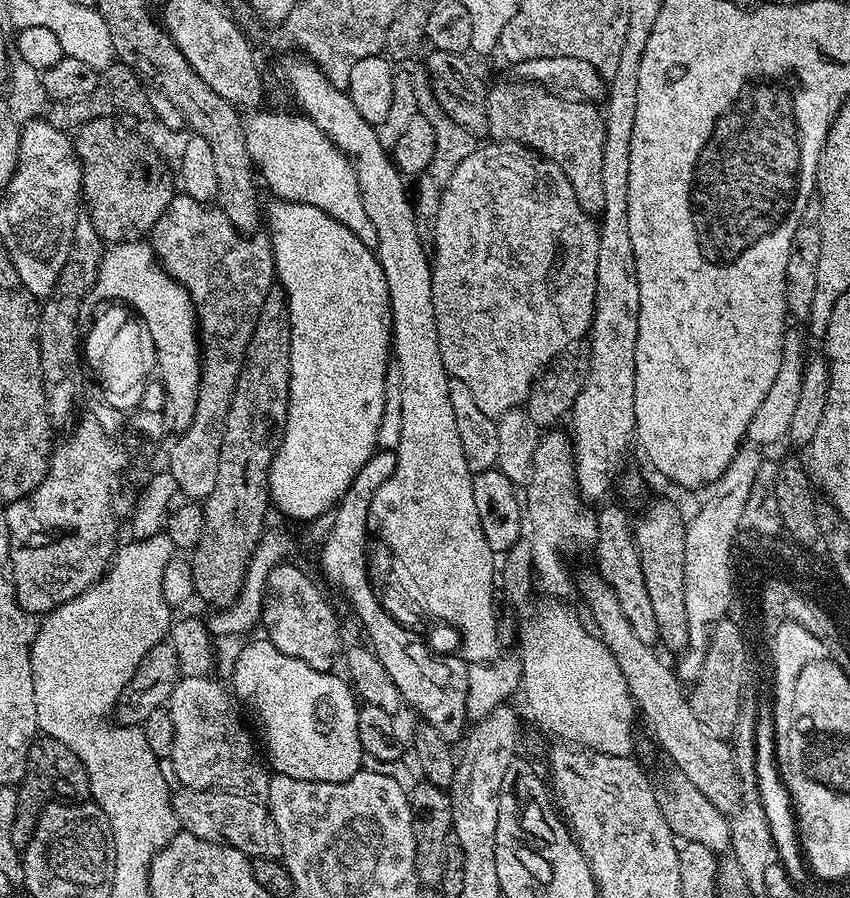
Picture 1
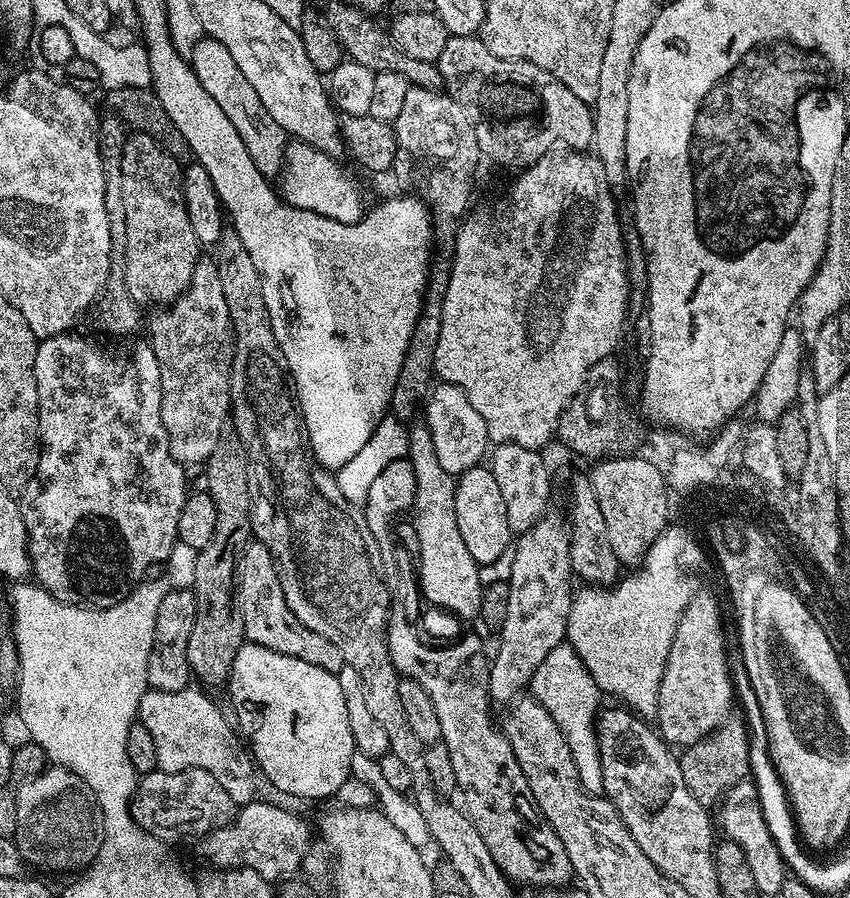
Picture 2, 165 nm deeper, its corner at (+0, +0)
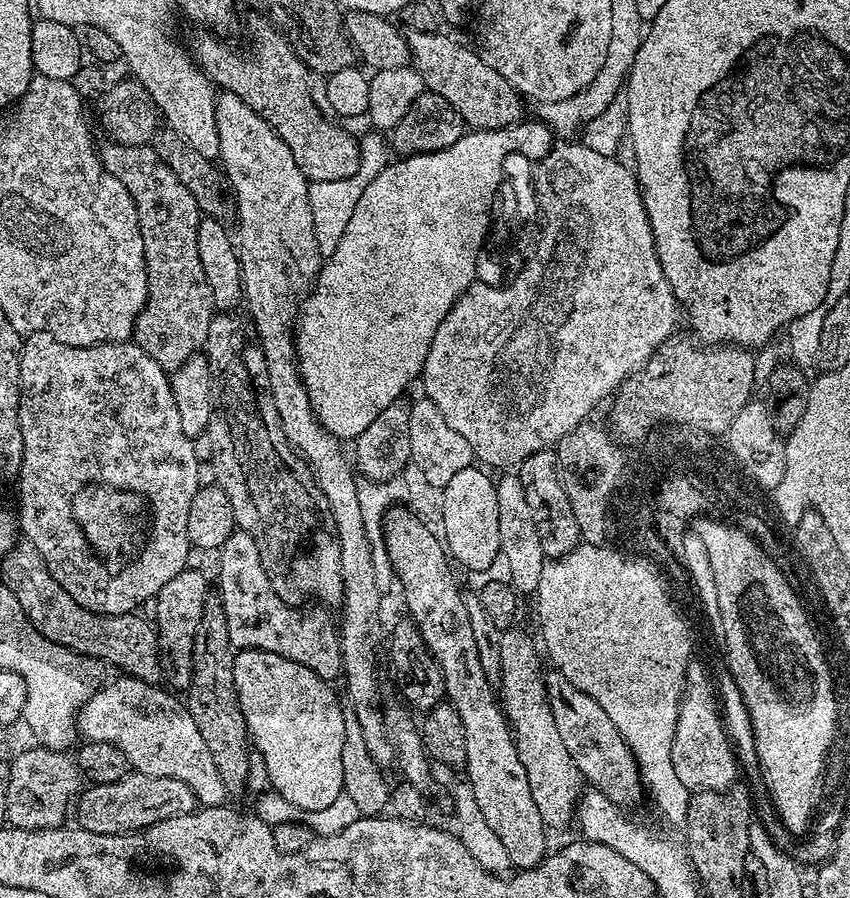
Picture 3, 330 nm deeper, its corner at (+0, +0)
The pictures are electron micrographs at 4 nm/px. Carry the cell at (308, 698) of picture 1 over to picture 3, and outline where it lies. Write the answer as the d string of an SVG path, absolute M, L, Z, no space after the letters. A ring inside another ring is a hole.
M256 648L236 652L234 686L248 727L250 744L260 751L271 791L294 802L301 813L323 810L344 791L344 714L333 685L318 674Z

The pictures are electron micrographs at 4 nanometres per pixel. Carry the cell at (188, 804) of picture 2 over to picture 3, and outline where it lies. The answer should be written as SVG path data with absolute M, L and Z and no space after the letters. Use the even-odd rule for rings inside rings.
M133 771L121 780L109 784L93 783L81 791L74 804L74 820L79 827L94 834L114 834L119 836L130 832L151 829L166 818L185 816L197 811L196 796L178 778L158 778Z

